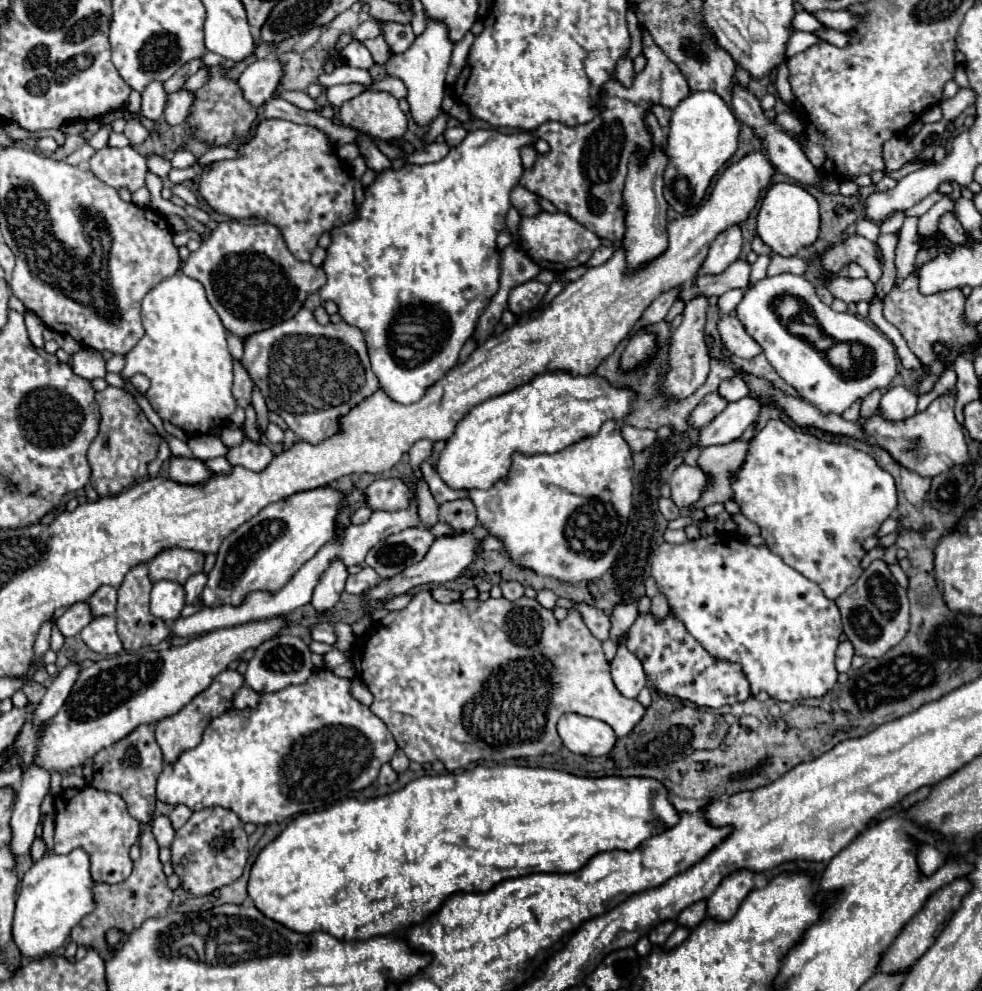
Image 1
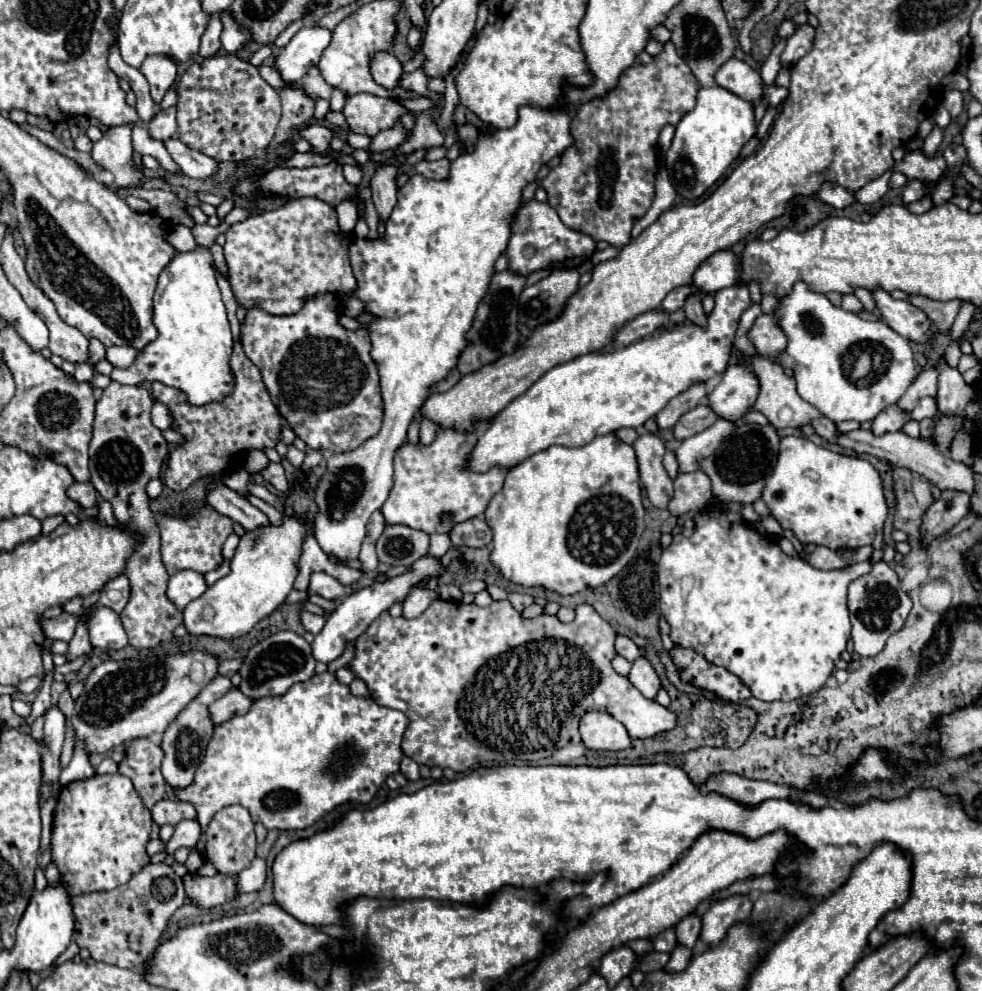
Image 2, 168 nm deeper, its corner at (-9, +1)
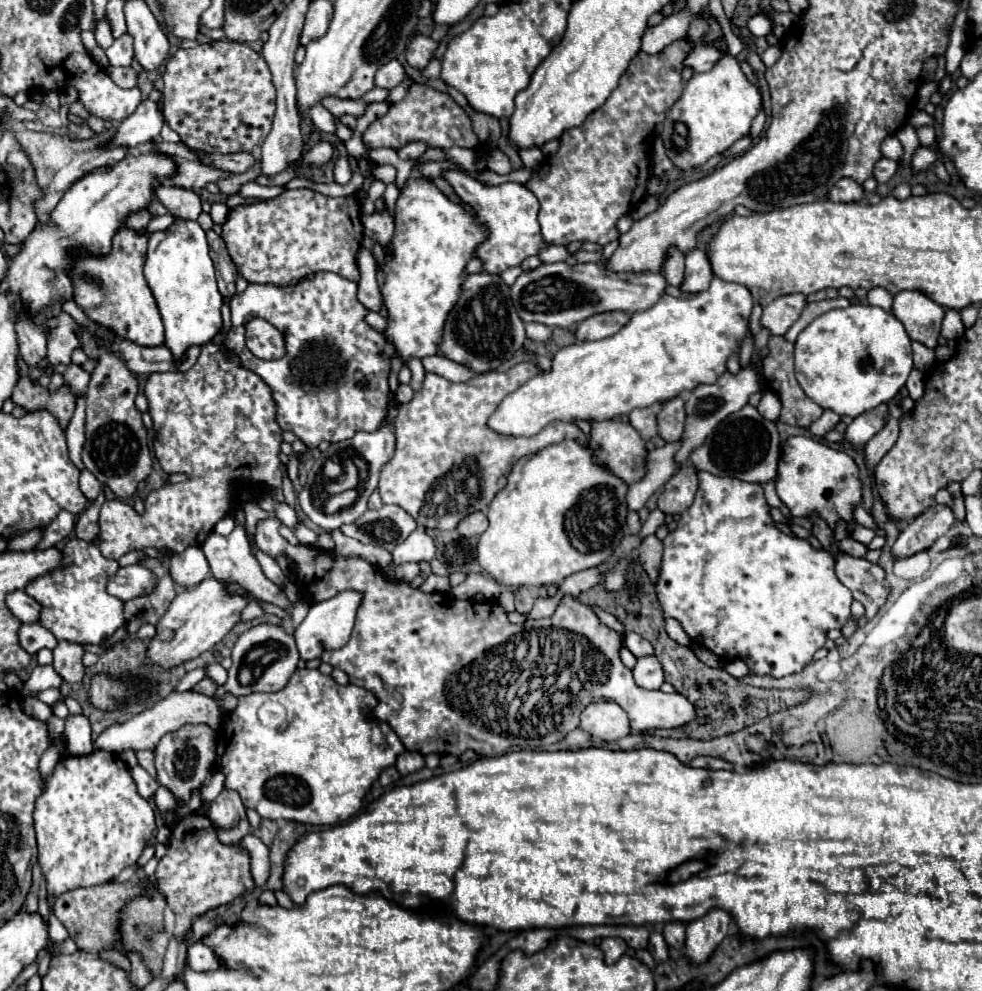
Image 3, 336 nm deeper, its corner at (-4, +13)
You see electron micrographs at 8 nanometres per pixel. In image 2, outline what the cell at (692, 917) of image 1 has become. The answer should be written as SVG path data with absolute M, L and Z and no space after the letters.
M691 913L687 915L677 927L675 927L675 933L677 933L677 941L689 949L693 949L693 945L697 943L699 935L701 935L701 917Z

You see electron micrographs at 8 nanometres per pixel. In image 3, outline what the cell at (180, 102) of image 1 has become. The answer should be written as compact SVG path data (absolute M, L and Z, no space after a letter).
M150 99L142 101L136 109L136 113L132 113L130 117L122 119L120 129L116 127L116 135L106 143L106 147L136 147L140 143L152 141L160 135L164 117L158 111L158 105Z

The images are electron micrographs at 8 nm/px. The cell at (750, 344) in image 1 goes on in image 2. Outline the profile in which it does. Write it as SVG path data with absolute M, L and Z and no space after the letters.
M761 315L755 319L755 325L749 329L747 337L755 345L757 353L767 359L775 359L787 347L787 339L783 331L775 325L773 315Z

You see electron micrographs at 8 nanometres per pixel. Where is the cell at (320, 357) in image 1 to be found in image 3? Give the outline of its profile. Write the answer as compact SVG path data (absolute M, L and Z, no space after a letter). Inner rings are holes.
M314 273L310 279L302 279L294 285L260 285L250 283L244 293L236 293L230 301L232 327L222 341L222 351L226 355L236 355L244 369L254 371L270 387L272 399L276 403L276 421L282 431L292 431L310 449L316 449L320 441L338 443L354 437L358 431L376 431L388 415L388 371L394 357L394 345L376 329L366 323L368 309L356 299L358 283L344 279L336 273ZM254 319L266 319L272 323L286 339L286 355L276 361L264 361L250 353L244 341L244 325ZM366 379L368 387L356 387L358 381Z

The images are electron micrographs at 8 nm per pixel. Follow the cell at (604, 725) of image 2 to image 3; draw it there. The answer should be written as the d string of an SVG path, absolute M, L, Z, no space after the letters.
M612 701L590 703L582 711L580 727L592 737L608 741L608 743L618 741L630 733L626 711Z

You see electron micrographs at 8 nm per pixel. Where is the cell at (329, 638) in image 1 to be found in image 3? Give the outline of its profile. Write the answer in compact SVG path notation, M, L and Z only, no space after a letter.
M242 509L236 513L236 529L230 535L226 535L226 537L222 537L218 533L212 533L206 539L206 543L202 545L202 551L204 551L204 555L206 555L208 563L210 563L212 575L216 579L220 579L220 581L234 579L234 581L242 583L254 597L264 599L268 603L274 603L274 605L278 605L282 609L288 609L288 611L292 609L292 603L288 601L288 597L284 595L284 591L278 585L274 585L270 579L266 579L266 575L260 569L260 563L250 553L250 543L248 543L246 531L244 531L244 511Z

